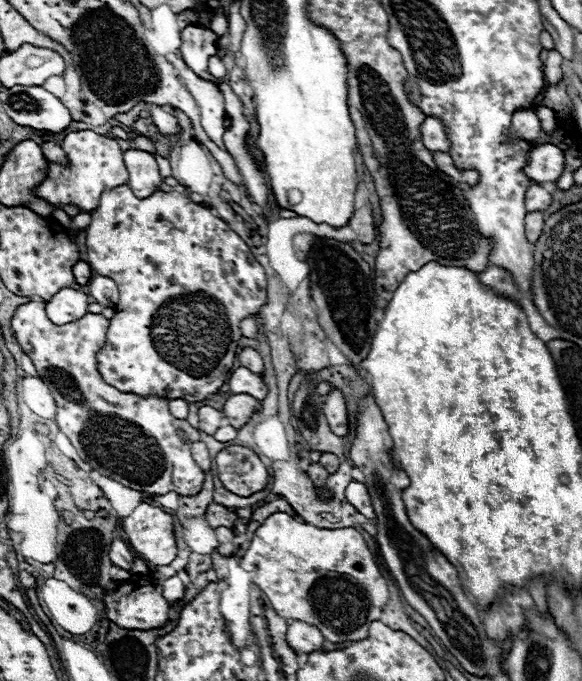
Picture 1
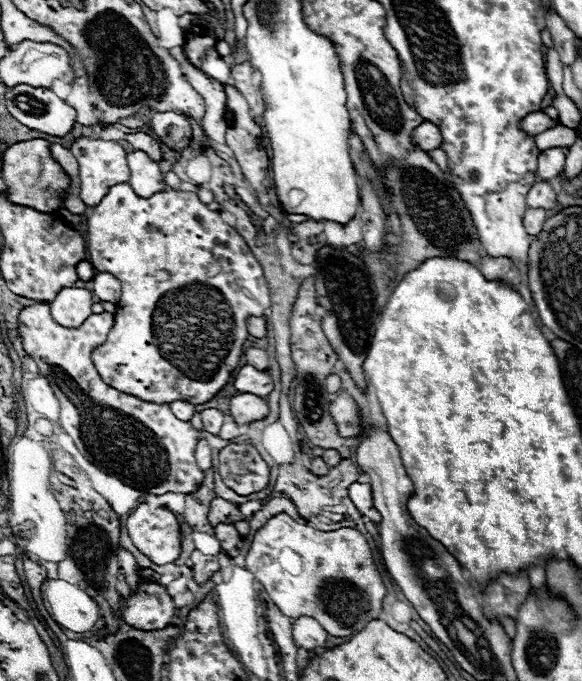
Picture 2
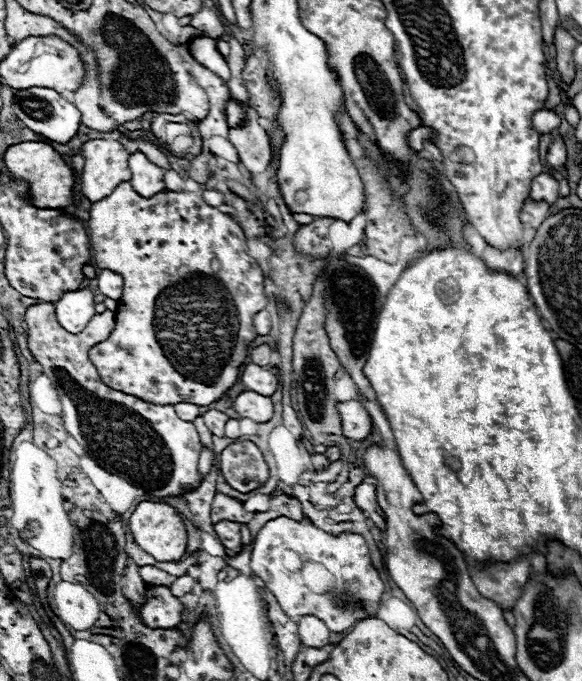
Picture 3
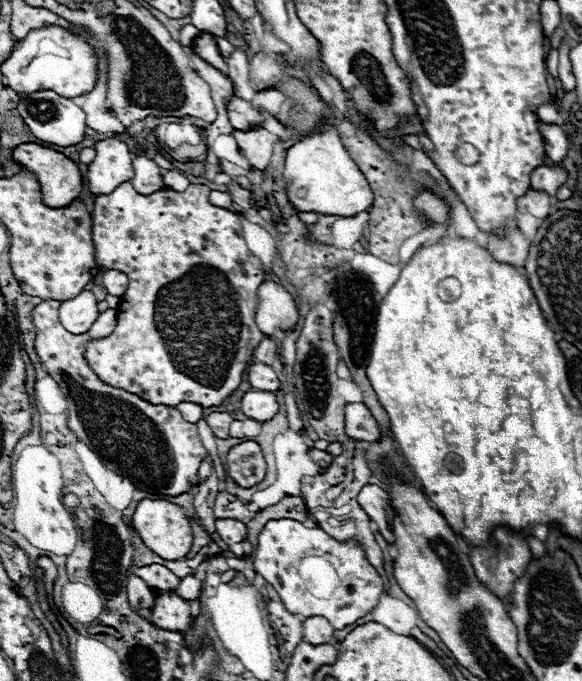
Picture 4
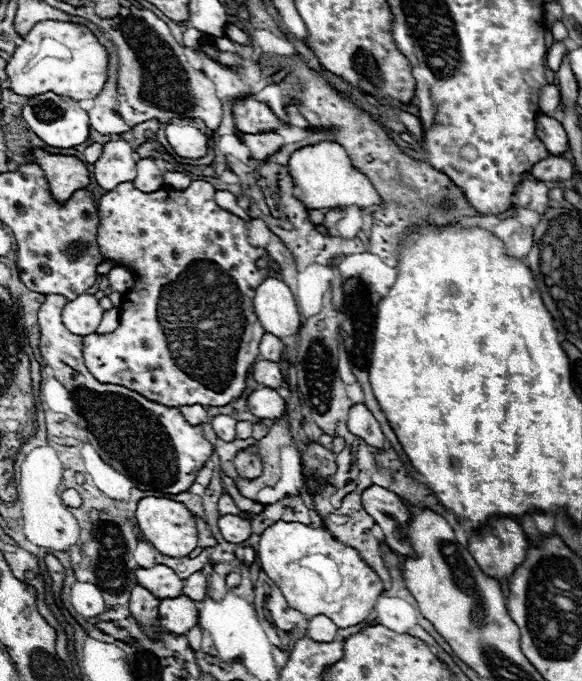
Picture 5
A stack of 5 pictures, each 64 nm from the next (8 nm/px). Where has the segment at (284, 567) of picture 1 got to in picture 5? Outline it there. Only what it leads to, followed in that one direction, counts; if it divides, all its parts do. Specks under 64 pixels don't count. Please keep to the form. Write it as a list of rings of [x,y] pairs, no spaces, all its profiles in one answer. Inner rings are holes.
[[[276,522],[260,536],[258,564],[262,572],[280,588],[288,606],[302,612],[306,618],[324,614],[338,628],[348,628],[362,622],[376,606],[382,594],[382,580],[362,560],[352,546],[338,542],[324,528],[310,528],[300,522]]]

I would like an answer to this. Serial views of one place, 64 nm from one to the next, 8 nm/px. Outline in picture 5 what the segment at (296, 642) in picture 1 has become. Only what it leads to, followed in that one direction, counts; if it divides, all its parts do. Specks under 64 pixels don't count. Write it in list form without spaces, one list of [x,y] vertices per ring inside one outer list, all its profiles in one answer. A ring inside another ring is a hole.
[[[318,614],[308,620],[306,636],[312,636],[312,640],[336,640],[336,630],[338,628],[334,626],[334,622],[328,616]]]

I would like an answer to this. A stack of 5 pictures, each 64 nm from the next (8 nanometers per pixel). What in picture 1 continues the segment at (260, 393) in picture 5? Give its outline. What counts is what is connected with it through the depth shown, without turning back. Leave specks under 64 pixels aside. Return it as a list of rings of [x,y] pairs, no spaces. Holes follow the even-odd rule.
[[[234,394],[234,396],[230,396],[226,400],[222,414],[224,414],[224,418],[226,418],[226,422],[230,426],[242,428],[258,406],[260,406],[260,402],[256,398],[252,398],[252,396],[248,396],[248,394]]]

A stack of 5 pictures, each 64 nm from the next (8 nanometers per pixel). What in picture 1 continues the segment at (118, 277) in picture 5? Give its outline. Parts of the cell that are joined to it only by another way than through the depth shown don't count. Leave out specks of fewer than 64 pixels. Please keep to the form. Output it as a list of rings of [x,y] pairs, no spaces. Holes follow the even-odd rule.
[[[94,274],[88,282],[88,294],[100,304],[100,306],[116,306],[118,304],[118,286],[114,280],[106,278],[106,276],[98,276]]]

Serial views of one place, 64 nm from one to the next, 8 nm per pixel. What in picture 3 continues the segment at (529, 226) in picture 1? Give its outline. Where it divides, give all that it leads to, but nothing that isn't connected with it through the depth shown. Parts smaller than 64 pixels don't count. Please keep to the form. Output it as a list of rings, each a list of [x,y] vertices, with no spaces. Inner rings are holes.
[[[526,202],[522,208],[522,214],[520,214],[520,220],[524,224],[530,224],[536,230],[550,216],[548,208],[550,206],[546,202]]]

